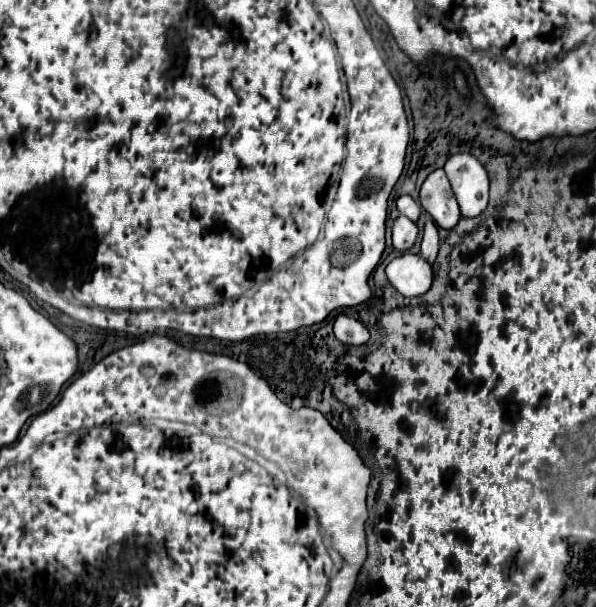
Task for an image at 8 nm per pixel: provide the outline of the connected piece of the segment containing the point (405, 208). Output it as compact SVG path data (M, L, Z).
M399 196L397 198L397 208L403 216L407 216L409 220L417 222L419 220L419 214L421 214L421 206L411 198L411 196Z

